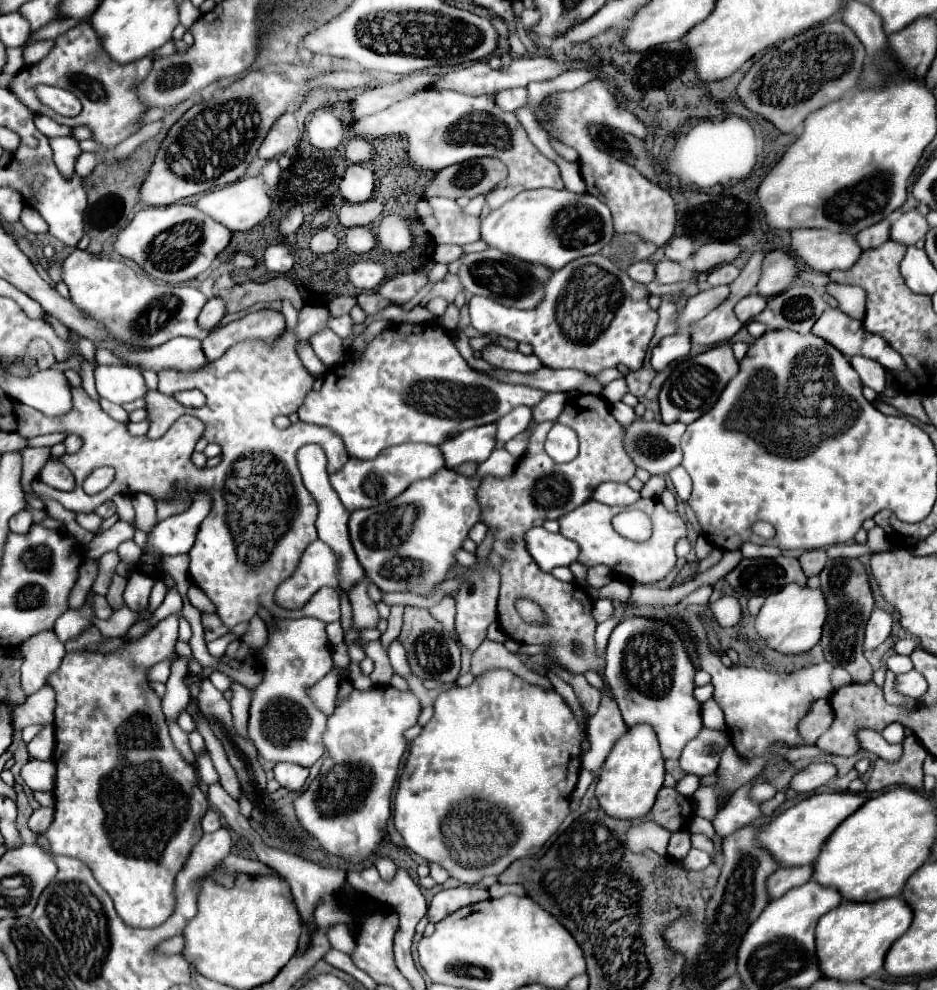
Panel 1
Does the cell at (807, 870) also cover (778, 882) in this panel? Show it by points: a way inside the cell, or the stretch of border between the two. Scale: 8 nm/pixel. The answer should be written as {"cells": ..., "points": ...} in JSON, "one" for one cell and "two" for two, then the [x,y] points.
{"cells":"one","points":[[792,877]]}

